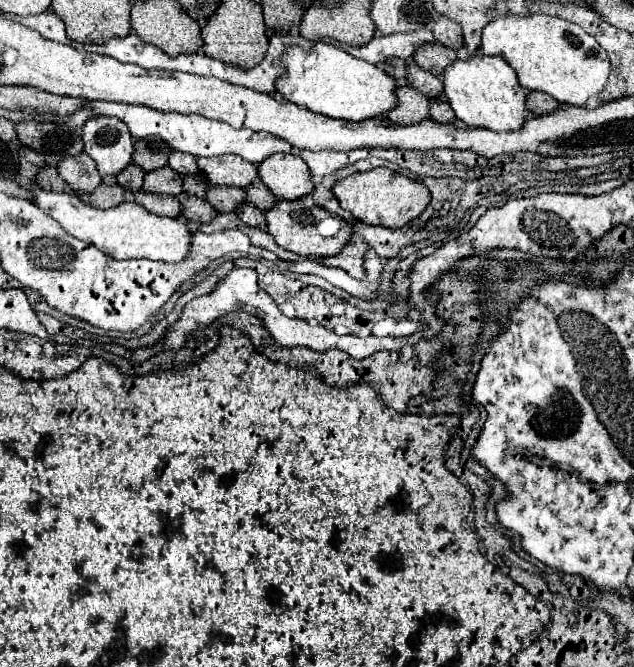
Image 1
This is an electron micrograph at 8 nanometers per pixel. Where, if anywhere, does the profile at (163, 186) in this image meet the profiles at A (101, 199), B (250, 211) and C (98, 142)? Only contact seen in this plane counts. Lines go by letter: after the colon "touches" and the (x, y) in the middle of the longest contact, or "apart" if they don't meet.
A: apart
B: apart
C: apart

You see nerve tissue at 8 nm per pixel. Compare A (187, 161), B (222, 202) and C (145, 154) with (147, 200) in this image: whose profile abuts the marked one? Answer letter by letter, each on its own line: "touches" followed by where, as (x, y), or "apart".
A: apart
B: apart
C: apart

